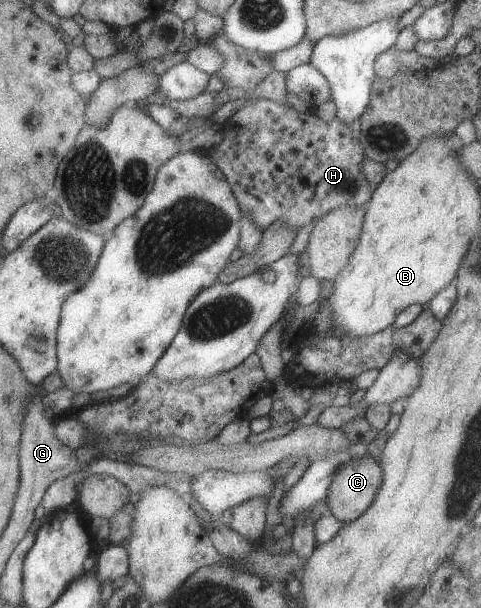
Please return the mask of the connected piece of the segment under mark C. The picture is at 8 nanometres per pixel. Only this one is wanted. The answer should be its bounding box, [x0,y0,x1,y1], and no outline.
[326,457,382,524]

